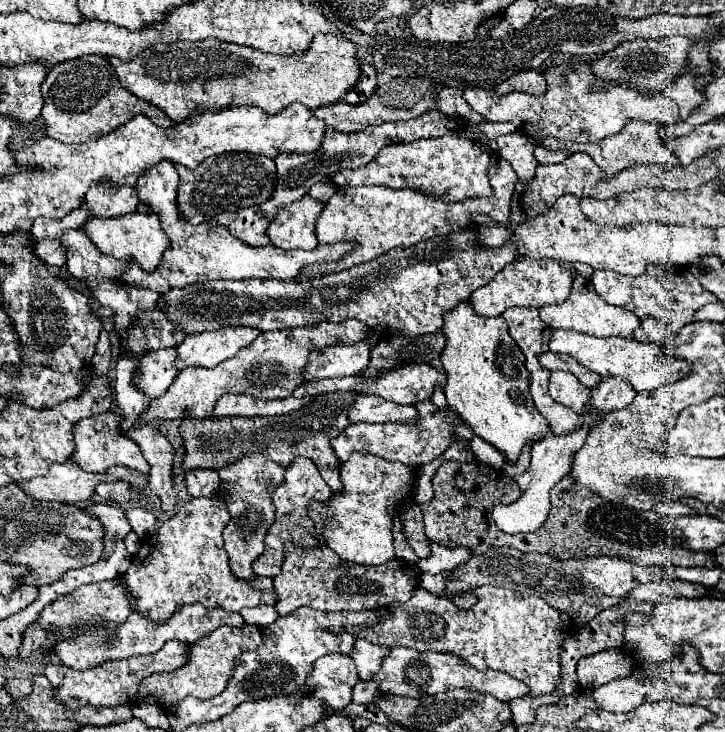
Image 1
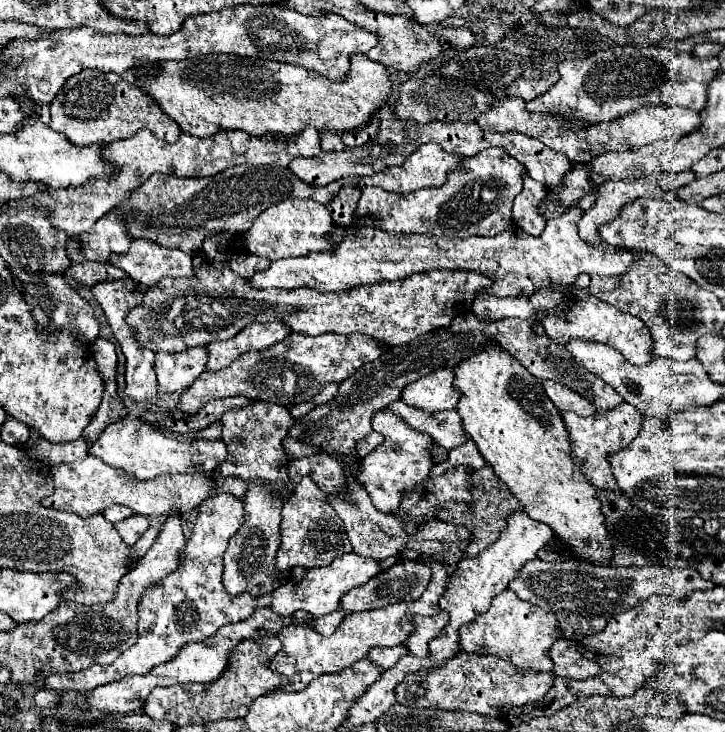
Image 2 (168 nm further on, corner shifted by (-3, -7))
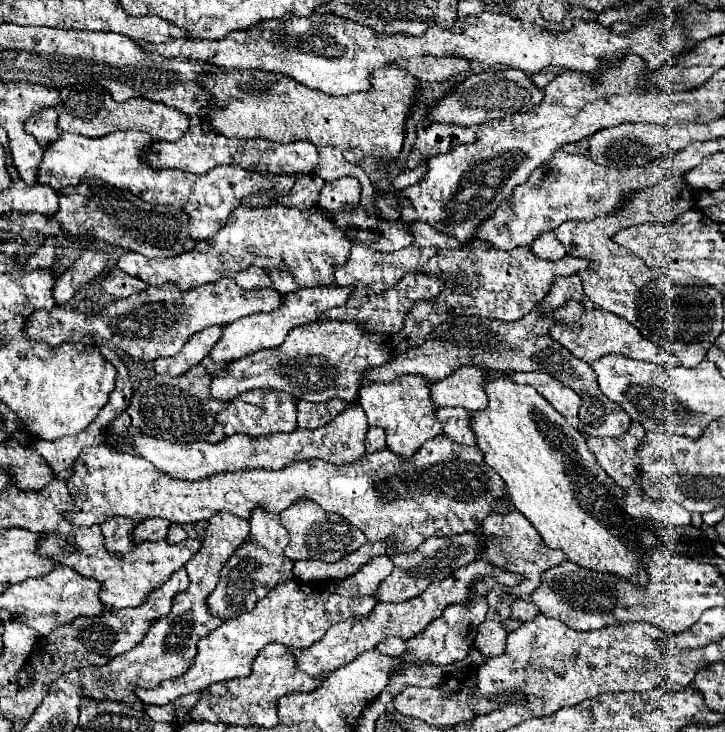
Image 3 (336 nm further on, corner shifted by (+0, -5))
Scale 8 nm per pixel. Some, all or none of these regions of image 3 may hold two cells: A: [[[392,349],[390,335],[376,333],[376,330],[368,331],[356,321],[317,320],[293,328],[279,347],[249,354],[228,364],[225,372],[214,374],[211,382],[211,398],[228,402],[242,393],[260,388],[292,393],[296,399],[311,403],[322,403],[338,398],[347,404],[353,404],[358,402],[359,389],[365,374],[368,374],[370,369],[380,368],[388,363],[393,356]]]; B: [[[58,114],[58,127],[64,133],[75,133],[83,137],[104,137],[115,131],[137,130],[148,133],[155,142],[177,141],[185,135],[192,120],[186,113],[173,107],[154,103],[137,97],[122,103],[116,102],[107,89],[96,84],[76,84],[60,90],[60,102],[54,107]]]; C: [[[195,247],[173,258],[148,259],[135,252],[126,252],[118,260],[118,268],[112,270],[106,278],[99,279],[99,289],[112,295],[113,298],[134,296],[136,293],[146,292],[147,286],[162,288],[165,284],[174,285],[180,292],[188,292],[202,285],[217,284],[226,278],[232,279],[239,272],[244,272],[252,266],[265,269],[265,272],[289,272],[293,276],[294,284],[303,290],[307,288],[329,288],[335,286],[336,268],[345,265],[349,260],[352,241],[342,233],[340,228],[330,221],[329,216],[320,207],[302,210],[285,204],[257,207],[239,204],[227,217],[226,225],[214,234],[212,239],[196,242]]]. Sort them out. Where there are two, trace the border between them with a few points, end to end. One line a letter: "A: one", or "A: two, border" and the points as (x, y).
A: one
B: one
C: two, border (117, 268), (137, 276), (148, 285)

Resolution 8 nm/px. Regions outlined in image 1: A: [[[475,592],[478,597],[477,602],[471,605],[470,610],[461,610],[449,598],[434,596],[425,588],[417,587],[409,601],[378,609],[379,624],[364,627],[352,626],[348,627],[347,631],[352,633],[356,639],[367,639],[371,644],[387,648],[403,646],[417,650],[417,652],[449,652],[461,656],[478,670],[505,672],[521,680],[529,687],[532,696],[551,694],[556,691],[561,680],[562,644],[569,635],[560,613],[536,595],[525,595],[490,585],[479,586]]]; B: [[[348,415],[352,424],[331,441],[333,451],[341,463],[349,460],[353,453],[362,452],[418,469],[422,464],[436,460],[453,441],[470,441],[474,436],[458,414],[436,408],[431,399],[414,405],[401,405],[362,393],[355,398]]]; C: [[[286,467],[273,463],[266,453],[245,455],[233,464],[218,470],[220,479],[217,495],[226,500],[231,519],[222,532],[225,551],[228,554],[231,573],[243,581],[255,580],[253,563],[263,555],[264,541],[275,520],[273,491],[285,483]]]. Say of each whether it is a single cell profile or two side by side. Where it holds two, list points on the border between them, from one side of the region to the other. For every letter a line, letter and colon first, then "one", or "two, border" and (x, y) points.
A: one
B: two, border (414, 404), (419, 415), (419, 419), (416, 422), (381, 423), (356, 421), (352, 423)
C: one

